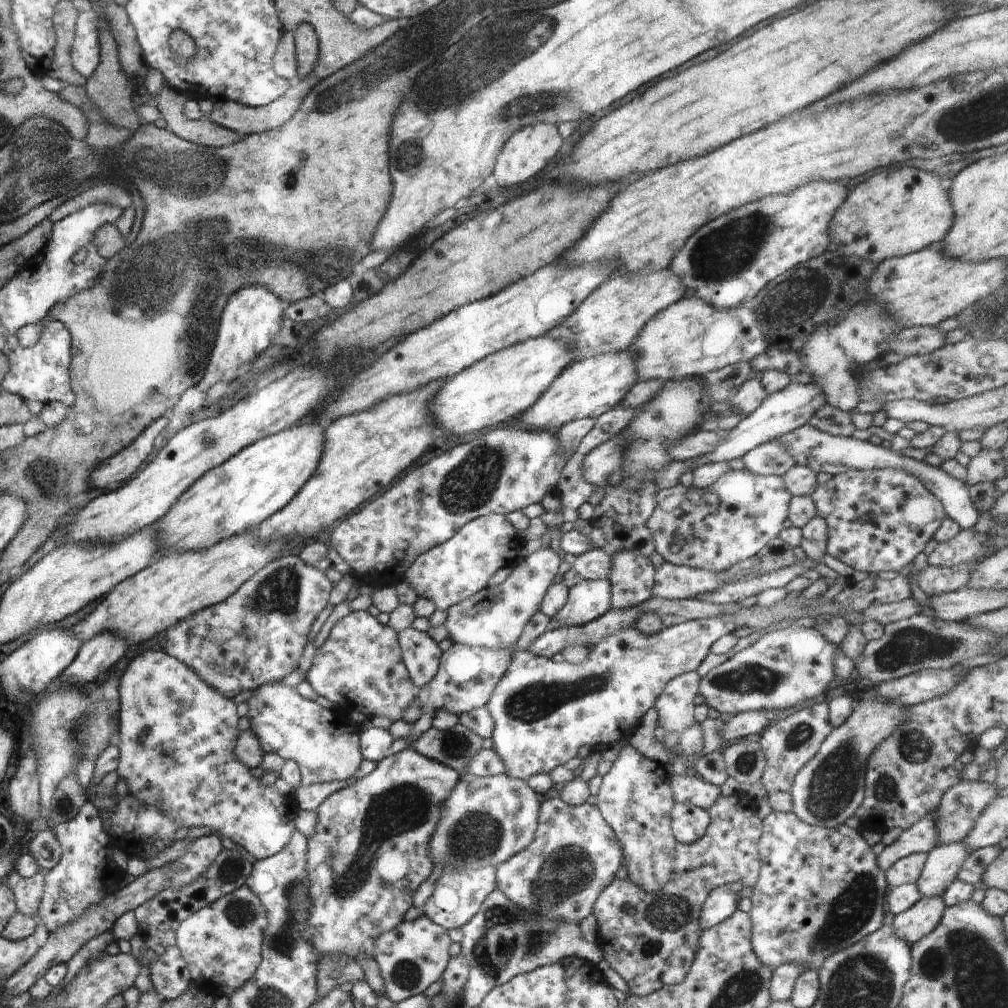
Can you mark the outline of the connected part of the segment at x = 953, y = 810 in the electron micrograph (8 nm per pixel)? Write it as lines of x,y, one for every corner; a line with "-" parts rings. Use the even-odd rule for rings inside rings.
980,779
977,781
960,780
958,784
949,788
942,796
935,810
935,825
937,826
939,836
937,846
963,841
968,836
969,830
974,826
976,819
982,814
984,808
996,796
995,784
991,785

